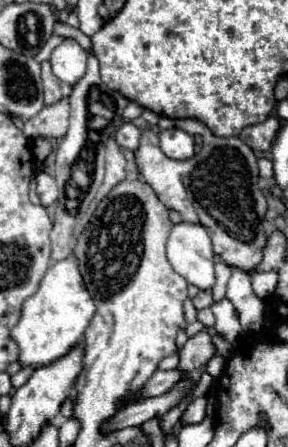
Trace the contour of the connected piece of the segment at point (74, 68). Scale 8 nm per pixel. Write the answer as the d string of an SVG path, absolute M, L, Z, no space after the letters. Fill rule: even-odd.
M64 39L50 57L52 71L58 79L62 79L68 85L74 85L84 73L86 73L86 51L74 41Z

